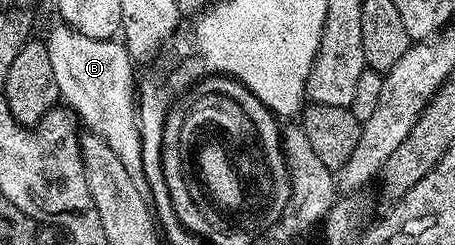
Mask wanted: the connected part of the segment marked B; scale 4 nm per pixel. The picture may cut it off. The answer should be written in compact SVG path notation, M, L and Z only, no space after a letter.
M66 23L56 25L44 42L48 58L52 61L52 77L56 77L61 102L69 107L91 132L102 136L103 141L120 157L120 165L128 169L133 179L141 180L144 141L138 132L138 108L136 106L135 60L126 50L125 42L117 38L97 39L84 37Z

